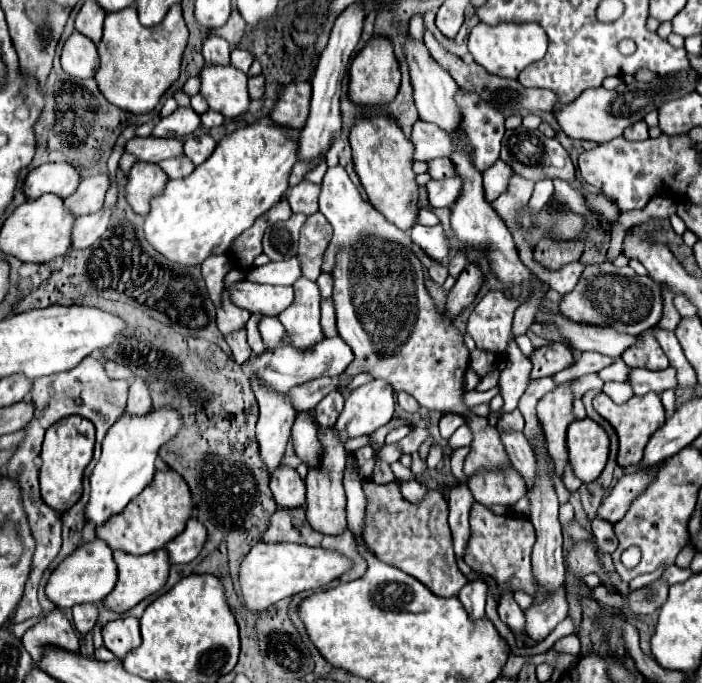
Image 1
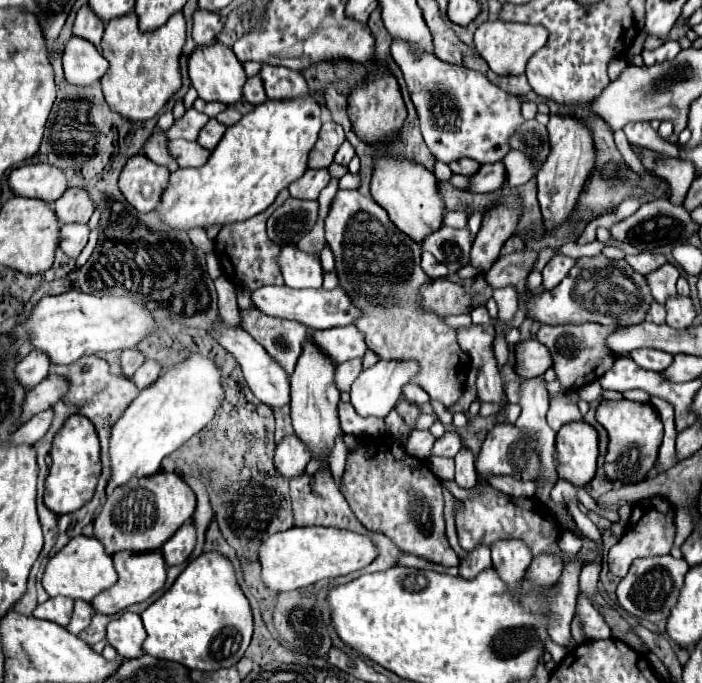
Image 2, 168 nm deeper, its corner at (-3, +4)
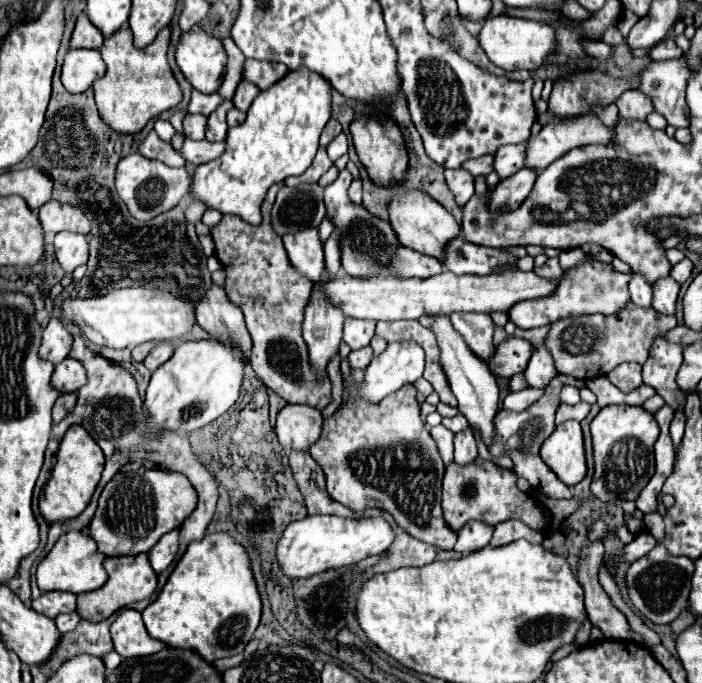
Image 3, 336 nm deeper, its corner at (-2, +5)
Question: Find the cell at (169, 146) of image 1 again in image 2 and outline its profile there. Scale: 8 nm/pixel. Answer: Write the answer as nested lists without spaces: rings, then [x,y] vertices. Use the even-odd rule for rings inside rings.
[[[174,139],[170,141],[170,153],[180,163],[180,167],[202,167],[212,151],[186,139]]]

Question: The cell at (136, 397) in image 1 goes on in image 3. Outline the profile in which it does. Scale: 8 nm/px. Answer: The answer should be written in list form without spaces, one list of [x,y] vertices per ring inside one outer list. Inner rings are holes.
[[[163,342],[163,344],[155,346],[155,348],[149,352],[149,356],[143,360],[143,364],[145,364],[145,368],[147,368],[149,372],[153,372],[153,370],[159,368],[161,364],[165,364],[165,362],[171,358],[171,354],[173,354],[173,346],[171,346],[169,342]]]

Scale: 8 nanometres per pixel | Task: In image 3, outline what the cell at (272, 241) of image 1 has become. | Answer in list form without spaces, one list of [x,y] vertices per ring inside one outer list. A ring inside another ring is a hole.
[[[301,184],[297,188],[283,186],[271,210],[271,226],[277,236],[317,228],[325,218],[323,188],[319,184]]]

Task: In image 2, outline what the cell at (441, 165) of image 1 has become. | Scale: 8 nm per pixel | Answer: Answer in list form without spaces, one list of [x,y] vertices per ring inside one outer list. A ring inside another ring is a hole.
[[[462,159],[462,161],[452,161],[450,163],[450,169],[454,173],[460,173],[460,175],[474,175],[478,169],[480,169],[480,163],[474,161],[474,159]]]

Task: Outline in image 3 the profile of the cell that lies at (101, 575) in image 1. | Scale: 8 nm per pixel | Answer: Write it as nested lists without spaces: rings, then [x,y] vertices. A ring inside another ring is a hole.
[[[71,530],[57,540],[53,550],[37,566],[39,590],[41,592],[65,590],[65,592],[73,592],[73,594],[93,592],[107,582],[107,572],[103,568],[103,560],[105,560],[105,556],[101,556],[101,552],[97,552],[95,540],[91,536]]]

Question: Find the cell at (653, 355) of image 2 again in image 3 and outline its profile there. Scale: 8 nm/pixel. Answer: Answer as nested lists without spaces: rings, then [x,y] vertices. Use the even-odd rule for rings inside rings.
[[[655,338],[649,348],[649,358],[643,364],[643,382],[653,386],[657,394],[671,406],[677,408],[679,386],[675,384],[675,374],[683,362],[683,346],[669,344],[663,338]]]

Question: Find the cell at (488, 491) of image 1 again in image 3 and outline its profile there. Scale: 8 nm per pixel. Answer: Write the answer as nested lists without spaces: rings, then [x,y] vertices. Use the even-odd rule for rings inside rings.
[[[555,376],[551,380],[551,384],[545,388],[545,394],[533,402],[527,410],[523,412],[507,412],[507,410],[499,410],[495,416],[495,436],[493,436],[493,444],[489,446],[489,452],[493,458],[501,458],[501,456],[509,456],[511,450],[521,450],[525,454],[539,454],[539,448],[543,446],[543,442],[551,436],[551,432],[555,430],[555,412],[557,406],[561,404],[559,392],[563,384],[573,384],[573,386],[585,386],[583,380],[571,378],[571,376]]]

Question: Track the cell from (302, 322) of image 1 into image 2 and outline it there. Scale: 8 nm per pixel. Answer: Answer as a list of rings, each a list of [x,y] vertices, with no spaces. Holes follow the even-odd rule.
[[[286,245],[280,251],[278,263],[288,287],[294,289],[322,287],[322,267],[318,255],[304,253],[296,245]]]

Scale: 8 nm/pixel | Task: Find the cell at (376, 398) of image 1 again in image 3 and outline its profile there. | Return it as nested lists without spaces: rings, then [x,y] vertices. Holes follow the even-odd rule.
[[[393,342],[387,346],[387,350],[373,358],[371,364],[365,368],[365,378],[357,386],[357,394],[361,400],[367,400],[371,404],[379,404],[385,396],[393,394],[397,388],[415,382],[417,378],[423,376],[423,366],[425,366],[425,352],[419,344],[415,342]]]

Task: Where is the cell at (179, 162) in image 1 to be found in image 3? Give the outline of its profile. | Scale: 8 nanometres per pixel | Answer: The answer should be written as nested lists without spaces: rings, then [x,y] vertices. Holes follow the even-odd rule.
[[[151,130],[147,134],[147,138],[141,142],[139,154],[143,154],[145,158],[151,158],[151,160],[159,160],[159,162],[163,162],[167,166],[173,166],[173,168],[183,168],[185,166],[185,160],[171,146],[171,142],[161,140],[155,130]]]

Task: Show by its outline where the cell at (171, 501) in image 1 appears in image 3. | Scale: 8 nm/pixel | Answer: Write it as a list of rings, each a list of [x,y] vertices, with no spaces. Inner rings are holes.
[[[141,468],[127,474],[119,472],[107,482],[99,498],[99,508],[89,524],[91,538],[105,556],[149,552],[163,534],[179,528],[195,506],[197,492],[183,474],[159,468]]]

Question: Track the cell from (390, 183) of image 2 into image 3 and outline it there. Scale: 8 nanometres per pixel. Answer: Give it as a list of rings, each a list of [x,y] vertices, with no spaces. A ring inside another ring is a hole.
[[[411,190],[403,196],[393,196],[389,202],[389,222],[399,238],[399,242],[407,248],[413,248],[421,254],[429,254],[435,258],[443,258],[443,248],[449,240],[459,236],[457,220],[429,194],[423,190]]]

